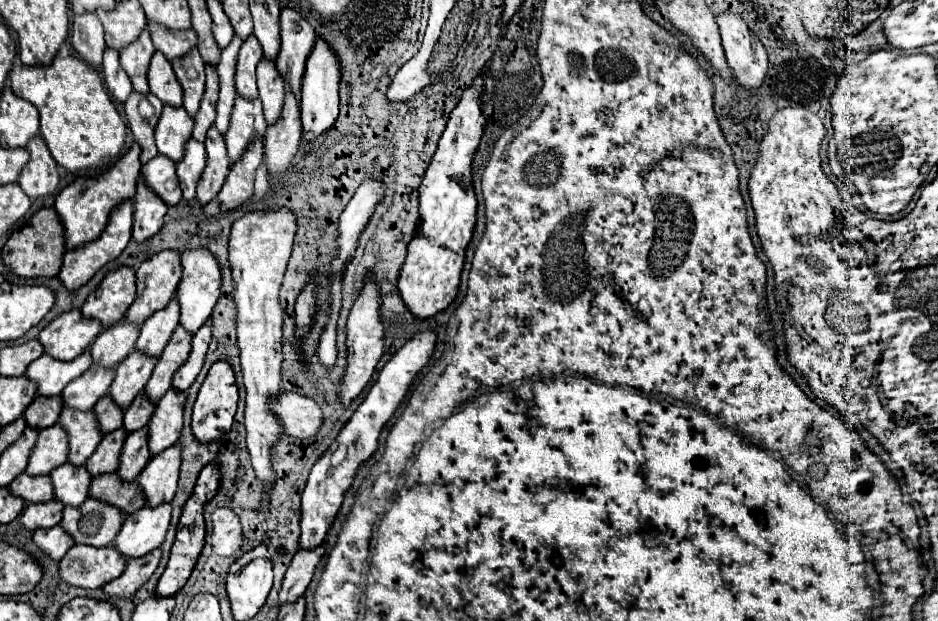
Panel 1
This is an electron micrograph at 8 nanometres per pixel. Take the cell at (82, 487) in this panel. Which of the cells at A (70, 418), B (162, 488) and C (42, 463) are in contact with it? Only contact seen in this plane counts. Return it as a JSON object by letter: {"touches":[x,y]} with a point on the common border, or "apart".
{"A":{"touches":[74,466]},"B":"apart","C":{"touches":[57,467]}}

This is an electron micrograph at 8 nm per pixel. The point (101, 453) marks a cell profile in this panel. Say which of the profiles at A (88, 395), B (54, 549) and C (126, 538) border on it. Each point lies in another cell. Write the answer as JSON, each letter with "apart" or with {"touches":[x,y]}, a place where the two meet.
{"A":"apart","B":"apart","C":"apart"}

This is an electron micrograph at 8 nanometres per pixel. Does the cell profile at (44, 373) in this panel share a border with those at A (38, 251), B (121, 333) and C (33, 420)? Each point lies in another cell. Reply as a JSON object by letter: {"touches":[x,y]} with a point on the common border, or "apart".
{"A":"apart","B":{"touches":[90,356]},"C":{"touches":[47,398]}}

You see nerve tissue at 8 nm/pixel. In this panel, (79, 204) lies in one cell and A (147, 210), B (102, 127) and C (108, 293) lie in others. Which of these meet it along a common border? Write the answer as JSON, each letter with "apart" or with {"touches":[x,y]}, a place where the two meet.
{"A":{"touches":[136,188]},"B":{"touches":[109,166]},"C":"apart"}

